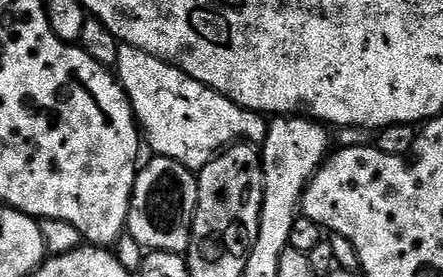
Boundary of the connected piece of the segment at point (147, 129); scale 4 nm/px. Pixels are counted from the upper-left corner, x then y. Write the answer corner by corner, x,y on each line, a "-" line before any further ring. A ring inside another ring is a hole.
122,45
115,74
133,107
144,142
148,150
149,147
153,150
154,156
174,159
197,173
226,147
238,141
264,144
265,135
269,132
266,116
235,105
178,67
151,57
151,53
143,53
143,49

